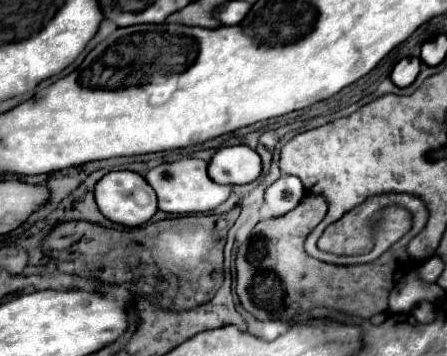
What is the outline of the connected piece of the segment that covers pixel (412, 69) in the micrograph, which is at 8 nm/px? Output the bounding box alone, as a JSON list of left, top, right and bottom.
[391,57,421,87]

